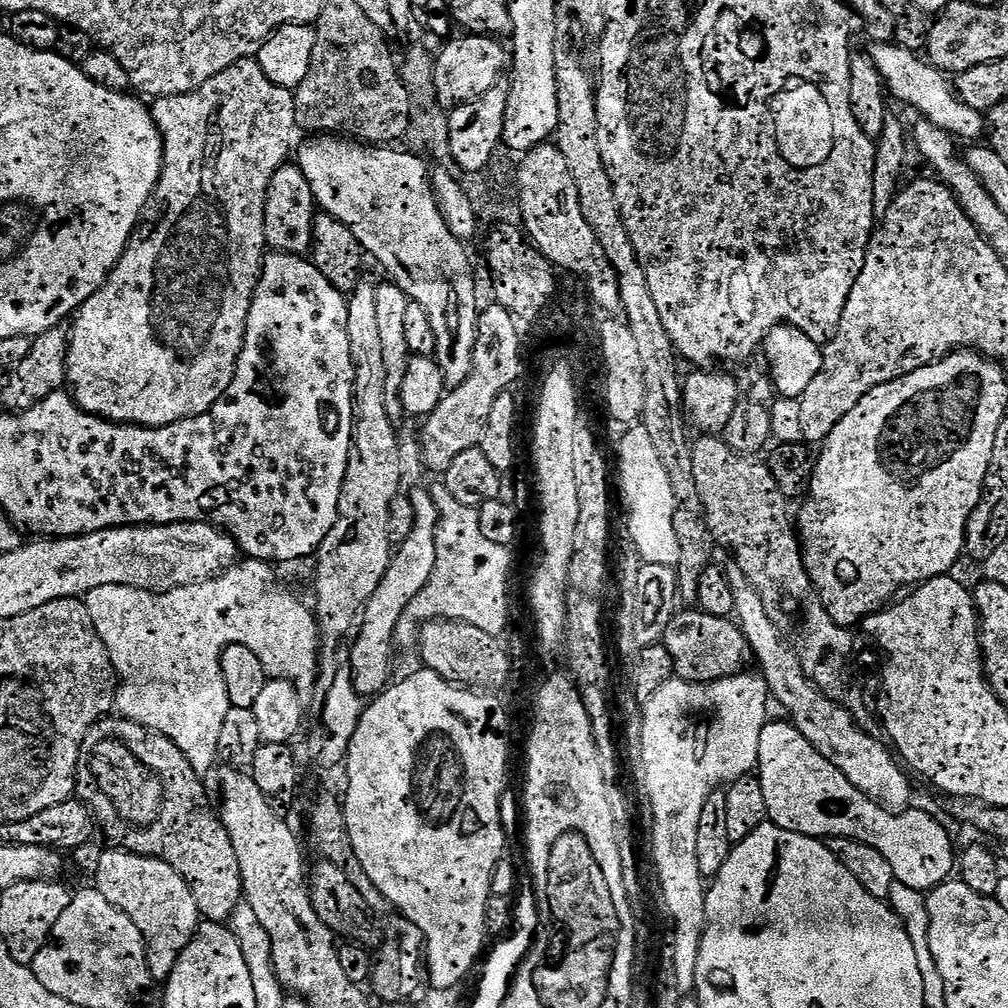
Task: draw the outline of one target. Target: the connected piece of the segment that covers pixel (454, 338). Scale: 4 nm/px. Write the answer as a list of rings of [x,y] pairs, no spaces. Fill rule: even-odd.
[[[316,134],[300,148],[298,163],[306,182],[310,182],[312,196],[323,211],[338,222],[350,226],[354,238],[389,272],[391,283],[399,286],[409,301],[426,310],[432,333],[436,339],[434,359],[444,375],[445,385],[460,384],[472,372],[473,338],[476,332],[478,303],[476,284],[472,281],[472,268],[468,265],[465,245],[455,237],[443,221],[432,191],[430,169],[424,165],[425,157],[401,150],[396,146],[369,146],[335,134]]]

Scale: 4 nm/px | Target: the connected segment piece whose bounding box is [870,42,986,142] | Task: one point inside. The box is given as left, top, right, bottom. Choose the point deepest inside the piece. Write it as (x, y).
(914, 81)

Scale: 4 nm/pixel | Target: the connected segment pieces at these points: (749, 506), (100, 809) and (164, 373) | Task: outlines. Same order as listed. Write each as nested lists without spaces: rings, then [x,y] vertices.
[[[701,435],[700,441],[691,445],[692,470],[694,472],[694,482],[698,486],[700,501],[704,507],[704,520],[708,523],[708,531],[712,534],[712,539],[717,545],[732,551],[734,566],[750,582],[750,586],[762,598],[766,608],[766,614],[770,614],[770,622],[778,626],[778,630],[783,634],[784,639],[792,645],[792,651],[796,656],[804,656],[802,670],[817,688],[828,688],[828,697],[834,702],[838,702],[847,712],[852,714],[852,719],[860,725],[866,732],[875,733],[878,728],[878,720],[870,707],[869,701],[856,700],[856,696],[848,696],[848,642],[854,638],[850,631],[848,635],[844,633],[849,629],[844,627],[841,632],[836,632],[839,624],[836,623],[828,607],[822,602],[818,590],[812,585],[810,574],[804,565],[804,554],[798,539],[797,529],[794,527],[794,520],[788,517],[789,497],[782,495],[780,488],[774,482],[772,471],[767,463],[761,462],[756,456],[743,456],[736,452],[726,443],[723,438],[715,435]]]
[[[112,714],[97,722],[82,742],[82,750],[76,767],[76,791],[74,796],[81,804],[86,805],[99,835],[101,832],[109,840],[107,843],[111,847],[119,848],[121,852],[133,852],[139,856],[153,856],[162,862],[166,862],[166,866],[174,866],[174,870],[178,870],[178,874],[182,874],[182,878],[190,886],[201,917],[208,922],[228,922],[231,921],[237,904],[241,903],[244,883],[240,877],[238,854],[234,854],[234,842],[230,842],[230,834],[226,834],[226,826],[220,820],[219,815],[213,809],[211,812],[204,805],[204,784],[200,780],[203,780],[201,773],[196,772],[194,766],[190,766],[186,754],[182,754],[182,750],[178,750],[178,746],[174,746],[174,742],[170,742],[170,738],[166,738],[138,722],[126,720],[119,714]]]
[[[256,58],[234,62],[232,66],[226,70],[222,70],[222,74],[214,74],[214,78],[210,78],[210,82],[198,86],[192,92],[178,94],[177,96],[161,96],[153,99],[150,104],[150,111],[152,113],[152,121],[156,124],[157,131],[160,132],[160,141],[163,144],[163,164],[160,167],[160,176],[157,178],[156,188],[152,191],[151,198],[148,199],[148,206],[144,210],[143,217],[140,223],[136,225],[136,231],[132,233],[132,237],[128,239],[128,245],[123,254],[121,254],[120,260],[112,267],[112,271],[108,273],[108,278],[104,281],[104,285],[80,307],[79,312],[75,313],[74,319],[70,324],[68,356],[65,358],[65,366],[67,368],[66,384],[70,389],[70,395],[83,412],[88,412],[92,416],[101,416],[104,420],[111,420],[113,424],[138,424],[141,428],[161,428],[179,420],[206,414],[219,400],[224,399],[230,382],[234,378],[234,374],[236,373],[236,358],[240,353],[241,345],[244,343],[243,331],[245,320],[248,317],[249,306],[252,304],[252,295],[256,293],[256,283],[260,280],[260,270],[264,267],[264,257],[266,255],[266,234],[264,233],[266,190],[268,189],[270,178],[289,159],[288,151],[292,148],[292,135],[297,135],[298,129],[296,127],[296,98],[293,89],[283,88],[274,82],[270,82],[270,78],[266,78],[266,74],[262,70],[259,59]]]

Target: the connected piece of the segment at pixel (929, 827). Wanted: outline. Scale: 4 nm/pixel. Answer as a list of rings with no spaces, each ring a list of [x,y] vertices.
[[[769,719],[760,731],[758,779],[771,823],[803,836],[841,836],[874,846],[890,862],[896,883],[910,890],[927,894],[949,879],[957,867],[958,852],[952,849],[952,836],[930,813],[917,806],[892,812],[862,794],[787,719]]]

